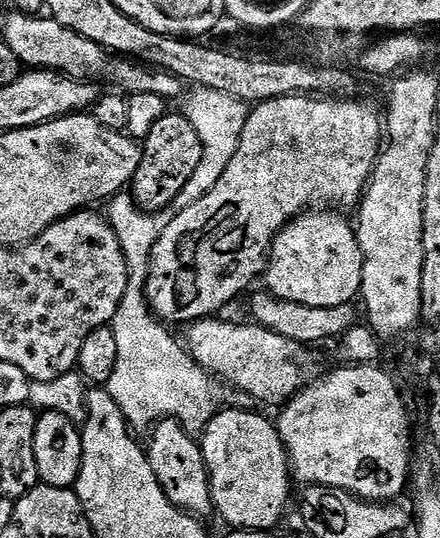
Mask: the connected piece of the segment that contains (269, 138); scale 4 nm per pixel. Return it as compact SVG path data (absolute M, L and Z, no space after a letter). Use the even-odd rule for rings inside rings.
M286 95L277 97L273 101L254 104L250 108L245 129L241 133L241 141L234 144L231 159L225 162L225 173L217 180L217 185L201 197L201 201L193 201L193 205L176 210L168 218L166 227L159 232L159 240L151 254L151 268L147 274L147 305L151 308L154 318L164 324L183 323L190 325L197 319L205 319L214 316L226 303L231 303L255 278L262 276L267 270L269 256L271 253L271 242L279 236L279 230L287 223L293 222L299 215L308 209L343 209L339 207L354 208L363 198L363 192L367 190L371 182L371 173L375 169L381 154L381 136L385 127L381 122L381 115L374 111L367 103L358 103L355 97L312 97L309 95Z

